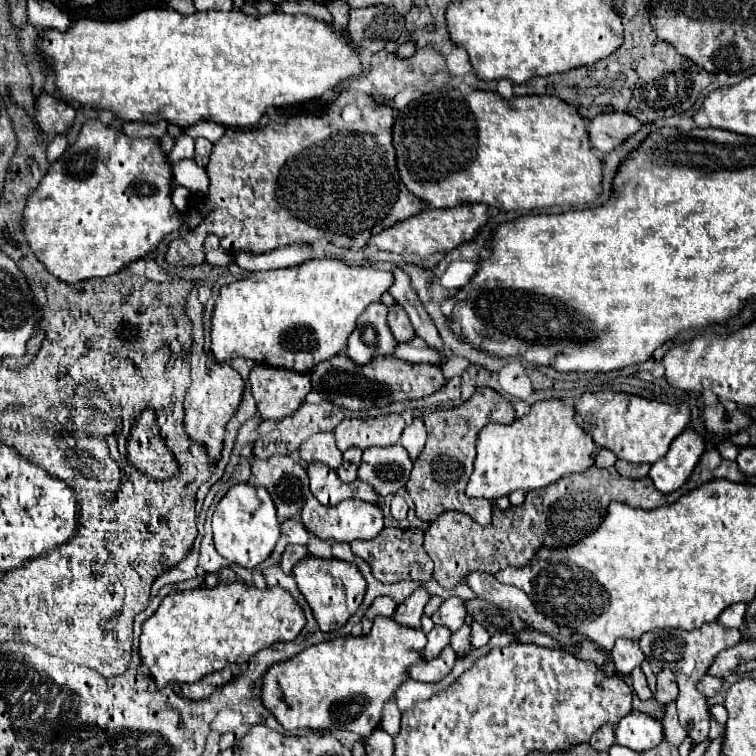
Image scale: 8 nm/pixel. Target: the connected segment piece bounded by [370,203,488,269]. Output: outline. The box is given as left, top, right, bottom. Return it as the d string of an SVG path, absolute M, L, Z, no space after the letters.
M474 203L474 205L458 205L452 209L424 209L422 213L406 219L406 221L398 221L396 225L388 227L386 231L370 237L370 245L376 245L382 251L392 251L402 255L408 263L432 269L440 263L440 259L452 251L454 247L458 247L464 241L470 241L478 229L488 221L488 205L482 203Z

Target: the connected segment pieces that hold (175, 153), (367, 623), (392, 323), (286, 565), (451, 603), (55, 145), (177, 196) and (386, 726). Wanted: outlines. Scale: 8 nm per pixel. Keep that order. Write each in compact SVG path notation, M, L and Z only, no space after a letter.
M180 135L176 139L176 145L172 149L172 153L168 155L168 161L170 167L180 159L186 159L186 157L192 157L194 155L194 139L188 137L188 135Z
M376 597L374 603L370 605L370 609L366 611L366 615L362 617L362 629L364 629L364 635L370 633L374 617L378 617L378 615L392 617L394 611L396 611L396 605L398 605L398 603L394 603L390 597Z
M398 303L388 307L388 327L390 327L390 331L398 343L410 341L410 337L414 337L414 329L410 325L410 319Z
M288 545L288 547L284 549L278 565L280 565L280 569L282 569L284 573L290 573L292 567L294 567L300 559L304 559L306 555L308 555L306 547L302 547L302 545Z
M450 597L446 599L440 609L432 615L432 621L436 625L442 625L442 627L448 627L450 631L456 631L464 625L464 619L466 619L466 607L464 607L464 601L460 597Z
M54 137L52 141L50 141L50 145L48 145L48 149L46 149L46 159L48 159L48 163L52 163L52 161L56 161L62 153L64 153L64 149L66 149L66 145L68 145L68 141L66 141L66 137Z
M175 185L172 192L172 202L179 212L183 212L188 204L191 193L183 186Z
M390 701L390 705L386 705L386 709L382 711L382 721L380 721L382 729L386 733L390 733L392 737L398 735L400 731L400 711L396 707L396 701Z

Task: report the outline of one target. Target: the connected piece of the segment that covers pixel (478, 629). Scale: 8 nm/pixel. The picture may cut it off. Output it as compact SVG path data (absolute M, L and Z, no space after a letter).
M478 621L472 623L472 639L474 639L474 647L482 647L482 645L486 645L488 639L490 639L486 627L484 627L482 623L478 623Z

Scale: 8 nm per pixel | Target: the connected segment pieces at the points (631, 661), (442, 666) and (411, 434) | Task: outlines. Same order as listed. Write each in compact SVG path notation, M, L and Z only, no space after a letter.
M618 639L614 649L610 651L610 655L612 655L616 671L620 675L630 675L632 669L644 661L644 655L642 655L638 643L630 641L630 639Z
M446 647L440 657L426 661L422 665L414 665L414 669L410 669L410 677L422 683L438 683L454 669L456 659L458 659L456 653L450 647Z
M414 419L402 433L400 439L402 447L410 453L410 459L416 461L420 457L420 453L424 451L426 445L426 429L424 429L424 421L422 419Z

